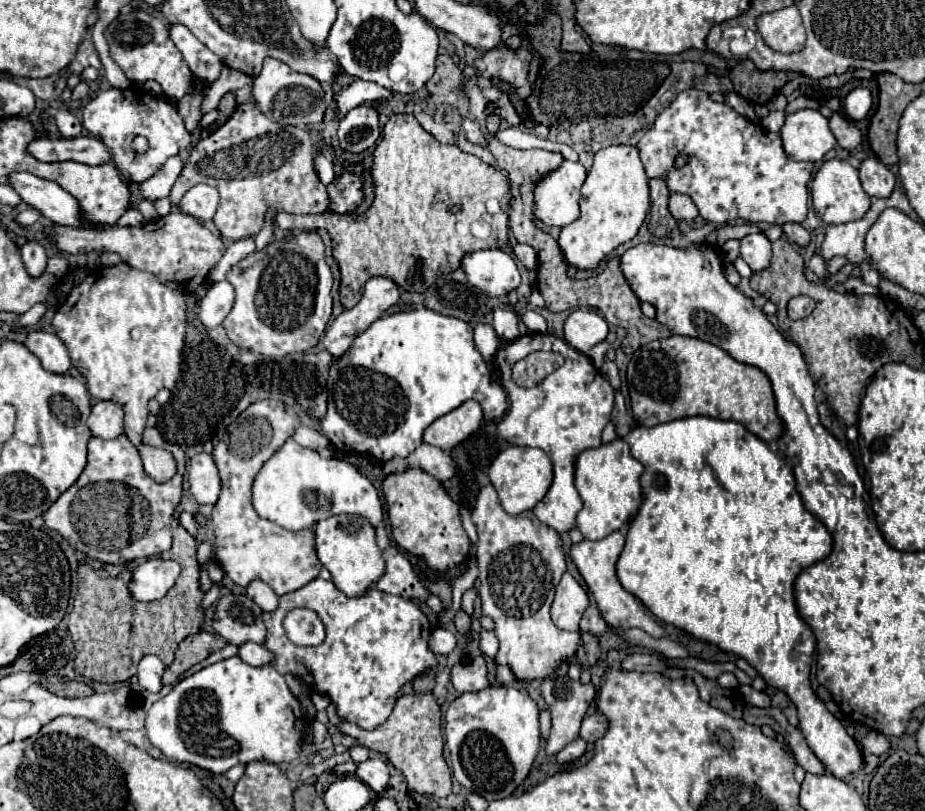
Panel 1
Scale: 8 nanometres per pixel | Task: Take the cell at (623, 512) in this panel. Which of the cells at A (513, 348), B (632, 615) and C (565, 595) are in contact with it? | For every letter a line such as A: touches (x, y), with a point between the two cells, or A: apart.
A: touches (574, 481)
B: touches (604, 537)
C: apart

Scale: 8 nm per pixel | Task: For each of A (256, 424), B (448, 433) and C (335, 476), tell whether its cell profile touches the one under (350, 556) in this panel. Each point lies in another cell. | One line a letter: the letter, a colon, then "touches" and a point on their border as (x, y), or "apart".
A: touches (315, 547)
B: apart
C: touches (348, 514)

